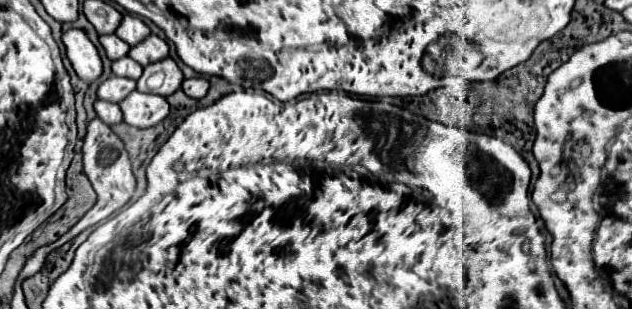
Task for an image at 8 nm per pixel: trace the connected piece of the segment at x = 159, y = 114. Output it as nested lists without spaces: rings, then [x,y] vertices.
[[[131,92],[119,102],[123,112],[123,122],[135,128],[151,128],[159,124],[169,114],[169,104],[163,96]]]

